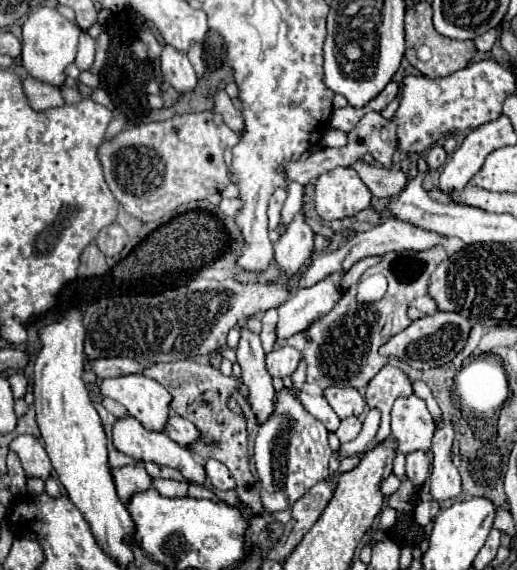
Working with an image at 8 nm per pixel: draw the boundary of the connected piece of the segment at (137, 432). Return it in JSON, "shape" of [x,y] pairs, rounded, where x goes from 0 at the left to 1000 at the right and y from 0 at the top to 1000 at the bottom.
{"shape":[[[240,730],[240,733],[228,733],[217,747],[217,768],[221,768],[221,782],[224,789],[232,789],[236,796],[248,796],[255,800],[259,807],[279,807],[279,811],[302,811],[309,818],[329,818],[329,821],[340,821],[348,825],[368,849],[395,849],[395,839],[398,839],[398,828],[391,821],[391,814],[379,811],[375,796],[356,786],[356,782],[344,782],[337,772],[325,772],[321,758],[290,758],[282,754],[259,730]]]}

